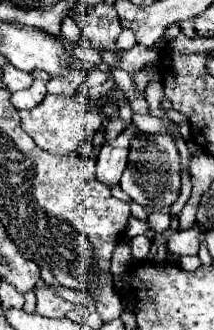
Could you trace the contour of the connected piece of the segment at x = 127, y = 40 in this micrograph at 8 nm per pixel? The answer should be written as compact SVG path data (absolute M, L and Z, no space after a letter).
M122 29L122 32L118 36L116 43L120 49L131 49L136 44L134 33L130 29Z

